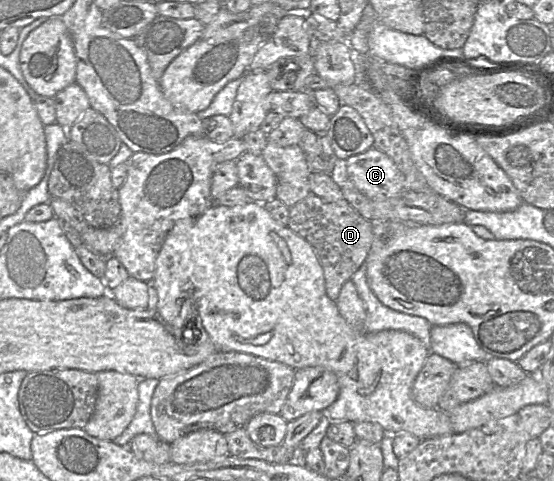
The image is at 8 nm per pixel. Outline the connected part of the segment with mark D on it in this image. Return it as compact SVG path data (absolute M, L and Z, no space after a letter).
M312 192L289 208L288 227L308 241L324 271L328 297L336 301L345 282L366 261L374 239L374 223L365 219L346 199L326 202Z

